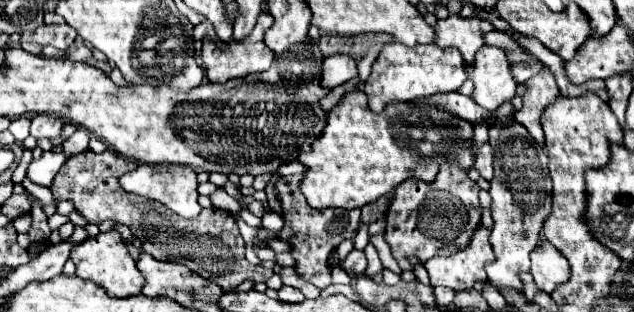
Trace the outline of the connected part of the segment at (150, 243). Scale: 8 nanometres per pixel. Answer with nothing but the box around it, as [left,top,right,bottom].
[41,150,273,292]

